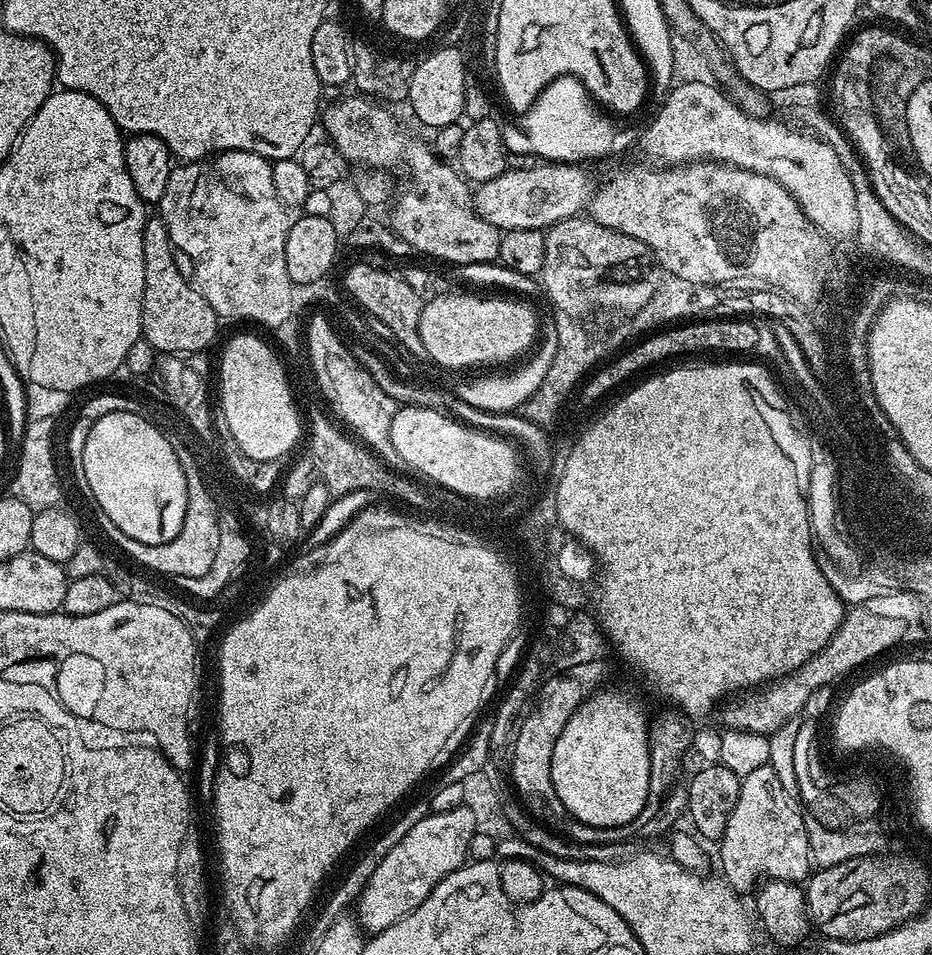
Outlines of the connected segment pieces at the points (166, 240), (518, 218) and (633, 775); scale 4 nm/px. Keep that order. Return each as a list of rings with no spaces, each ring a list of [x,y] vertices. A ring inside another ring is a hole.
[[[159,218],[144,221],[142,258],[146,270],[140,323],[143,339],[148,340],[150,346],[154,346],[160,354],[200,352],[210,347],[216,340],[217,314],[210,302],[202,298],[195,283],[190,282],[186,272],[184,277],[183,270],[176,265],[178,256],[172,246],[170,230],[166,230],[164,221]]]
[[[537,162],[533,168],[513,168],[490,178],[474,192],[476,212],[501,233],[510,230],[547,230],[560,220],[579,215],[591,201],[596,182],[575,163]]]
[[[597,690],[591,698],[582,702],[582,706],[578,706],[578,710],[570,718],[570,722],[566,722],[562,734],[558,734],[558,742],[554,742],[554,758],[550,758],[550,774],[554,778],[554,790],[562,802],[565,813],[569,817],[572,815],[574,819],[581,820],[582,823],[589,824],[592,828],[600,828],[600,830],[622,827],[622,825],[629,824],[638,818],[639,812],[646,806],[647,786],[650,781],[649,717],[644,717],[643,710],[634,701],[627,700],[622,693],[604,691]]]

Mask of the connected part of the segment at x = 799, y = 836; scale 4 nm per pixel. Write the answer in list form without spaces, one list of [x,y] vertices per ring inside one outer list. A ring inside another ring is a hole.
[[[770,765],[758,766],[740,781],[738,802],[730,810],[724,837],[718,841],[723,879],[737,894],[751,893],[765,880],[807,881],[813,867],[806,834],[806,816],[796,805],[797,797],[782,786]]]

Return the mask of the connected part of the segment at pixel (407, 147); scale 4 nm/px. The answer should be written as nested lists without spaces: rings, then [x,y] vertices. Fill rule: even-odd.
[[[353,94],[337,104],[332,104],[322,116],[322,128],[328,131],[327,139],[337,148],[345,159],[356,166],[397,170],[409,168],[416,172],[419,168],[441,167],[442,161],[431,147],[420,140],[407,136],[402,129],[396,128],[396,120],[387,112],[383,103],[363,94]]]

